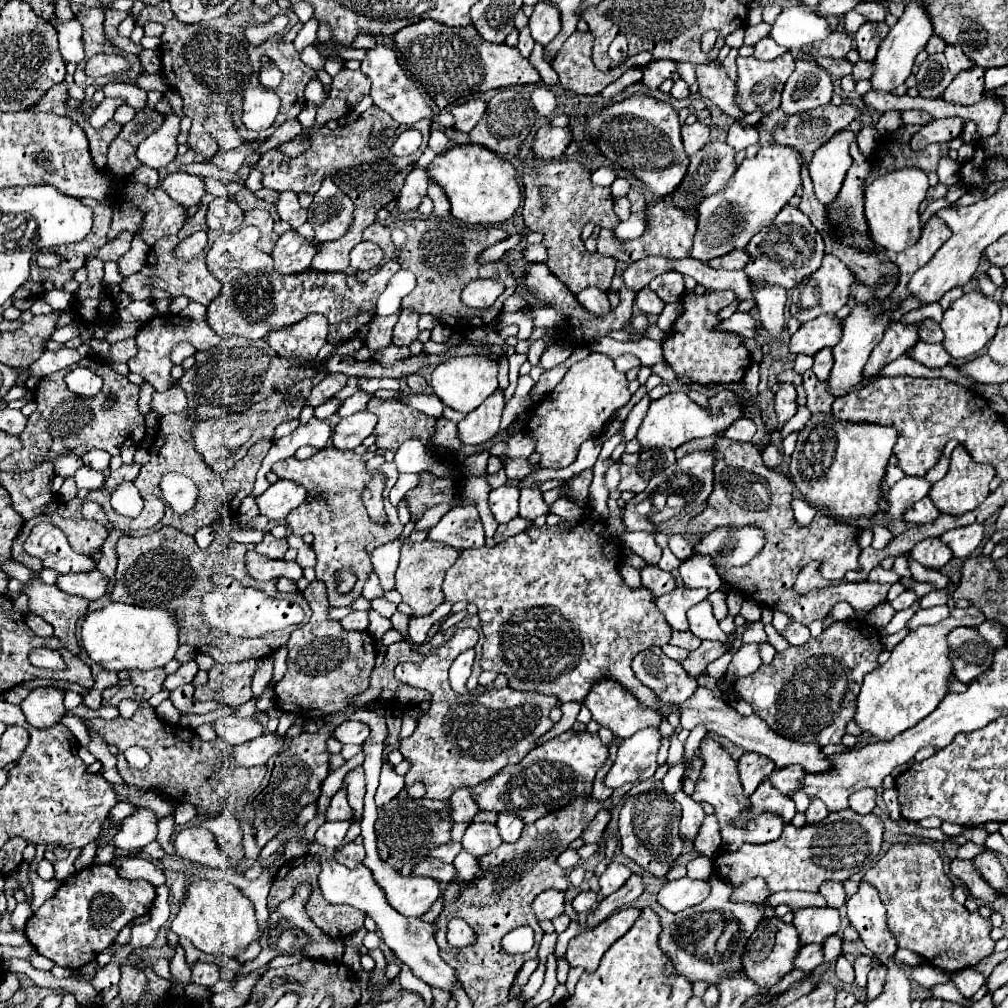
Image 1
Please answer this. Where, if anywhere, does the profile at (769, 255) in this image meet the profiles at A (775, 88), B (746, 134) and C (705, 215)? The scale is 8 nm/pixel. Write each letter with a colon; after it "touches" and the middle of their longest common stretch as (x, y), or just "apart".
A: apart
B: apart
C: touches (766, 226)

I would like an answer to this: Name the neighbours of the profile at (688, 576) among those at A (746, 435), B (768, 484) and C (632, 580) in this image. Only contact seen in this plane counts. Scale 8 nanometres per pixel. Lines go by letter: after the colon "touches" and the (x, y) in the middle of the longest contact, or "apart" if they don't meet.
A: apart
B: touches (719, 575)
C: apart

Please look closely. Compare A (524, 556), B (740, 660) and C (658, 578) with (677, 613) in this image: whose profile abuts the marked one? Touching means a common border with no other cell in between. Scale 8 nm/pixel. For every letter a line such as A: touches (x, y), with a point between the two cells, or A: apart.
A: touches (663, 614)
B: apart
C: touches (667, 591)

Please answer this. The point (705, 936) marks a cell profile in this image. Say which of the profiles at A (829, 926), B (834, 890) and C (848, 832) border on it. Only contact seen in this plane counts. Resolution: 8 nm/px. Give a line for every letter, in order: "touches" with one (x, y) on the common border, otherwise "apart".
A: touches (811, 906)
B: touches (823, 897)
C: touches (794, 890)

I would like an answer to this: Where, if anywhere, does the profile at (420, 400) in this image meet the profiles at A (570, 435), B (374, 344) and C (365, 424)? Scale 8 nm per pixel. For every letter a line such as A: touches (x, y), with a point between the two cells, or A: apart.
A: apart
B: apart
C: apart

